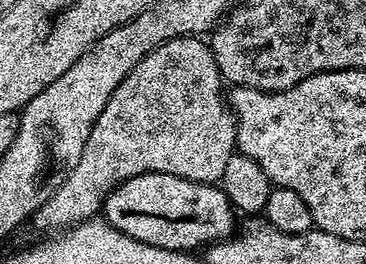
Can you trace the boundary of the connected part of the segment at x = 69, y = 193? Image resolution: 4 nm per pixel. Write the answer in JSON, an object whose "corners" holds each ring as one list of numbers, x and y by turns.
{"corners":[[185,37,171,39,154,48,146,58,138,61,138,65,134,65,130,74,114,89,102,113,94,121,94,129,90,129,90,137,86,141,86,149,82,149,78,165,74,165,50,201,36,211,34,223,47,233,75,227,78,223,99,216,104,198,120,183,151,171,186,177,195,183,219,184,226,161,230,161,234,153,233,116,226,110,225,104,223,107,212,96,219,93,220,87,220,70,216,67,207,42,196,37]]}

